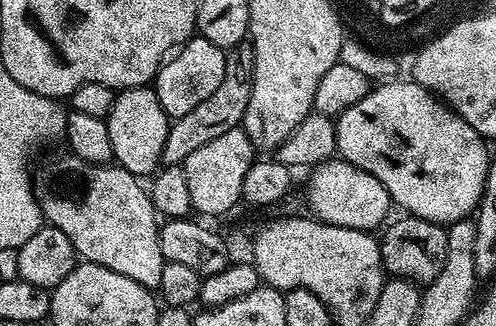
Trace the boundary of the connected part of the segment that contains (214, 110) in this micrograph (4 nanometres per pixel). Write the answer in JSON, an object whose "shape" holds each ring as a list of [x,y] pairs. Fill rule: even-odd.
{"shape":[[[243,42],[229,49],[224,66],[224,82],[196,106],[196,110],[188,110],[188,114],[177,117],[168,130],[168,138],[164,142],[162,164],[181,166],[199,146],[212,142],[212,138],[220,138],[220,134],[228,134],[228,130],[239,127],[244,118],[244,110],[248,110],[248,98],[252,98],[252,82],[254,81],[254,48],[249,42]]]}

